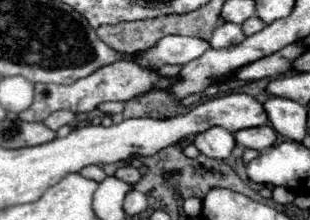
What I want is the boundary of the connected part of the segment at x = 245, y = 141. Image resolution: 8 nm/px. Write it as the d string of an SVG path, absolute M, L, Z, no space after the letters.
M261 125L261 127L251 127L251 129L241 129L235 133L235 141L243 147L263 151L267 147L273 147L277 141L277 133L273 131L271 125Z

